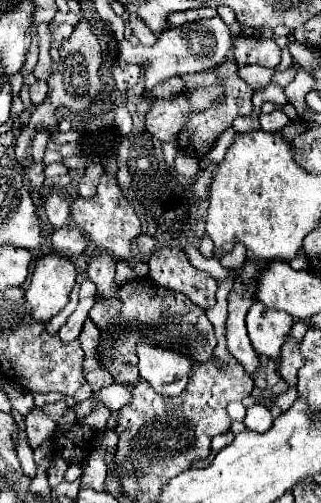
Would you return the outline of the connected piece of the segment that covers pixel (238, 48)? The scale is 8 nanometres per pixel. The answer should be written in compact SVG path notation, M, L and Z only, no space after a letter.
M238 34L234 38L234 58L238 66L258 64L264 68L274 68L280 64L280 46L274 38L254 40L246 34Z

